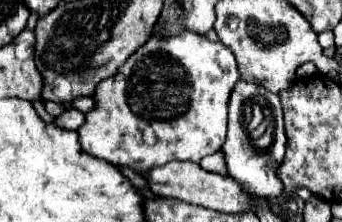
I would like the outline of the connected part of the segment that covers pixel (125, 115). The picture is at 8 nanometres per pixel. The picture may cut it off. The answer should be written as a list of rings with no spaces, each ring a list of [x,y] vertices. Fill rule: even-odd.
[[[180,32],[174,36],[152,36],[130,56],[114,78],[100,82],[94,94],[94,108],[86,114],[86,122],[78,128],[82,148],[114,166],[128,166],[134,172],[146,174],[154,166],[168,164],[172,160],[200,162],[204,156],[214,154],[226,140],[226,122],[230,94],[240,80],[240,70],[234,54],[222,42],[210,42],[204,36],[192,32]],[[144,132],[154,132],[154,142],[144,142]]]

